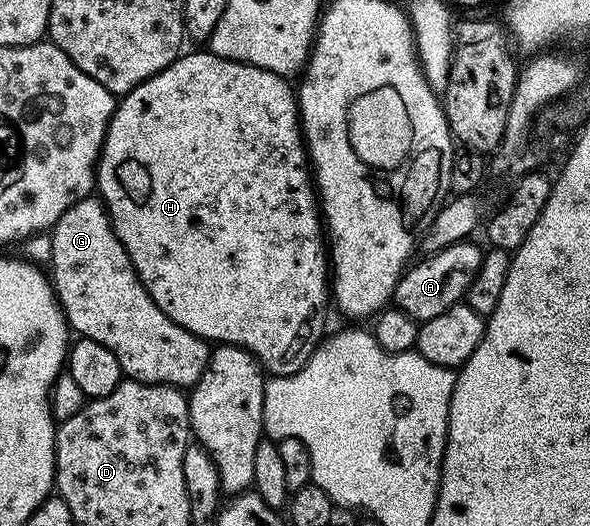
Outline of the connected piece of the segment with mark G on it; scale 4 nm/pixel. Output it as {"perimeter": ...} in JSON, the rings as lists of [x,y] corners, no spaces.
{"perimeter":[[[93,195],[77,201],[67,207],[63,215],[59,215],[48,236],[51,239],[48,264],[53,265],[53,292],[57,294],[57,302],[65,312],[65,320],[69,322],[70,330],[78,338],[86,337],[95,343],[103,343],[103,347],[107,347],[107,351],[111,351],[111,355],[119,359],[119,367],[128,380],[174,387],[196,385],[209,365],[210,346],[202,337],[179,327],[179,323],[175,323],[158,307],[155,299],[151,299],[131,263],[128,251],[113,230],[105,202]]]}

